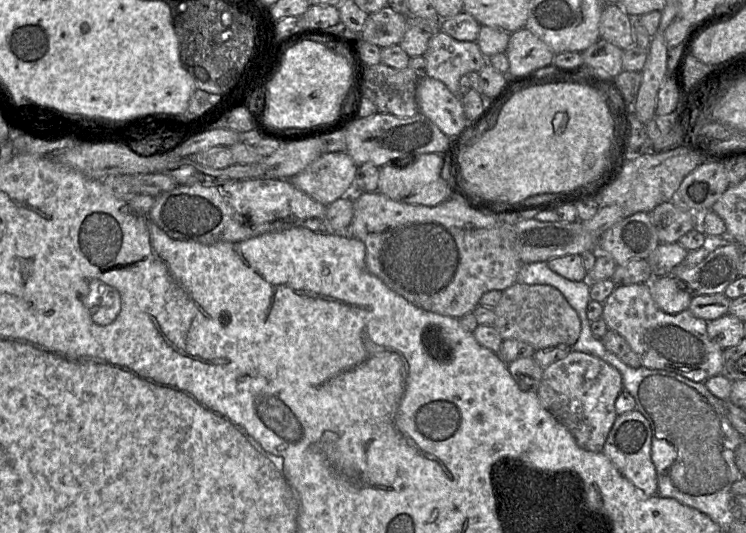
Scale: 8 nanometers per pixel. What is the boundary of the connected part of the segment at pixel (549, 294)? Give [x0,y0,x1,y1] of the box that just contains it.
[493,282,581,350]

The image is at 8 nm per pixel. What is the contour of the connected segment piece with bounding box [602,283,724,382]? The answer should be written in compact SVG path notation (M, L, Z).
M650 283L617 285L603 302L602 318L608 330L617 332L628 342L646 368L675 372L694 382L705 382L722 373L724 349L709 337L707 321L694 316L688 309L674 315L663 312L653 300Z

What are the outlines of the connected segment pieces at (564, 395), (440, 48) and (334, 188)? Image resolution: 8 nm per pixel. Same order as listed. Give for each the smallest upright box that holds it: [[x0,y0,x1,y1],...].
[[536,350,622,452],[422,31,487,99],[290,152,357,205]]

